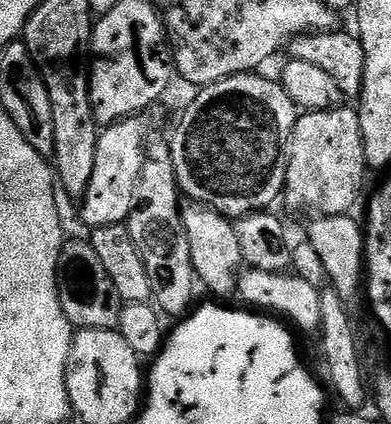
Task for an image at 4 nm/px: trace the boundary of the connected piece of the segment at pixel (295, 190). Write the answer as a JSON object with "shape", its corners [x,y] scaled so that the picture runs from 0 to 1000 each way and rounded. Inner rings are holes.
{"shape":[[[895,248],[836,262],[765,269],[737,351],[737,408],[726,479],[752,498],[803,498],[806,509],[882,507],[903,500],[941,396],[913,259]]]}

